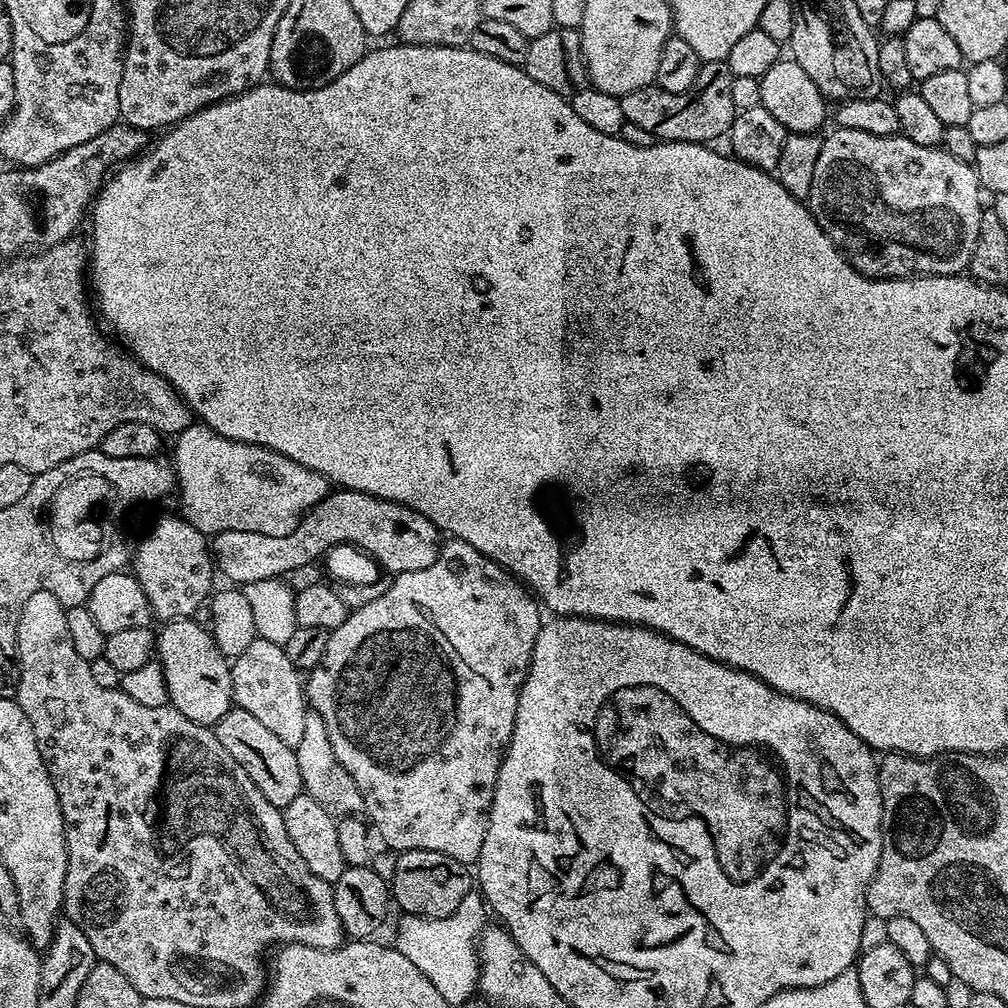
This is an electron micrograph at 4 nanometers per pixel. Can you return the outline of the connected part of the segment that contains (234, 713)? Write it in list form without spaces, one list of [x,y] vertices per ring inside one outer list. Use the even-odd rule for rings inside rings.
[[[233,706],[226,714],[222,714],[222,718],[214,725],[214,731],[218,742],[226,746],[230,758],[234,758],[234,762],[238,762],[238,766],[242,766],[246,774],[250,774],[250,782],[254,782],[254,786],[258,786],[258,790],[266,794],[266,799],[275,808],[283,810],[304,792],[296,750],[280,741],[264,723],[254,718],[254,714]]]

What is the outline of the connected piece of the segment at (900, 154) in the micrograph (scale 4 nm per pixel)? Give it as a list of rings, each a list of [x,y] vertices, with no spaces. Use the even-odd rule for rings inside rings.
[[[839,126],[833,129],[829,136],[825,135],[822,139],[822,154],[818,154],[818,163],[814,165],[814,183],[810,185],[810,194],[806,203],[818,226],[822,226],[824,233],[848,257],[848,261],[865,276],[877,280],[898,280],[910,276],[954,276],[963,273],[974,254],[974,242],[978,242],[978,222],[982,211],[982,205],[980,205],[982,189],[975,167],[966,162],[958,162],[958,158],[944,151],[943,147],[918,146],[918,142],[910,142],[910,138],[899,134],[879,136]]]

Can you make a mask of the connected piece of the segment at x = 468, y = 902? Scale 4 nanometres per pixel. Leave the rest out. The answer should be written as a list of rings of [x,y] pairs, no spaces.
[[[473,890],[466,894],[466,898],[462,898],[458,910],[454,910],[454,914],[446,914],[446,918],[404,914],[396,924],[394,946],[406,954],[407,960],[414,962],[414,966],[418,966],[426,978],[430,978],[430,986],[434,986],[434,990],[438,990],[438,994],[442,994],[442,998],[446,998],[446,1002],[453,1006],[463,1006],[471,1001],[478,988],[478,941],[486,927],[484,912],[486,901],[479,891]]]

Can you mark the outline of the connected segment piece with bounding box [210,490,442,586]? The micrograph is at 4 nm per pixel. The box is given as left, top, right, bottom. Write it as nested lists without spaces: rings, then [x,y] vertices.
[[[332,490],[328,495],[324,497],[322,502],[318,502],[311,508],[309,512],[305,514],[300,520],[300,525],[294,530],[290,530],[290,534],[285,536],[271,536],[270,534],[254,534],[252,530],[226,530],[225,532],[217,532],[211,537],[210,551],[212,553],[212,559],[215,567],[228,580],[233,580],[237,586],[243,586],[246,584],[253,584],[254,582],[262,582],[263,580],[275,580],[277,578],[287,577],[287,572],[296,572],[299,568],[304,568],[307,564],[312,564],[316,559],[318,561],[325,555],[329,548],[334,547],[336,544],[352,544],[354,547],[359,548],[361,551],[370,555],[377,561],[381,569],[385,573],[392,572],[391,574],[399,574],[401,572],[409,572],[410,570],[426,570],[431,564],[436,561],[438,554],[440,553],[440,546],[442,543],[442,533],[440,529],[434,526],[434,522],[430,522],[430,518],[426,518],[422,514],[418,514],[414,510],[410,510],[406,506],[402,506],[398,502],[390,502],[389,500],[383,500],[377,496],[371,496],[365,492],[350,492],[347,490]]]

